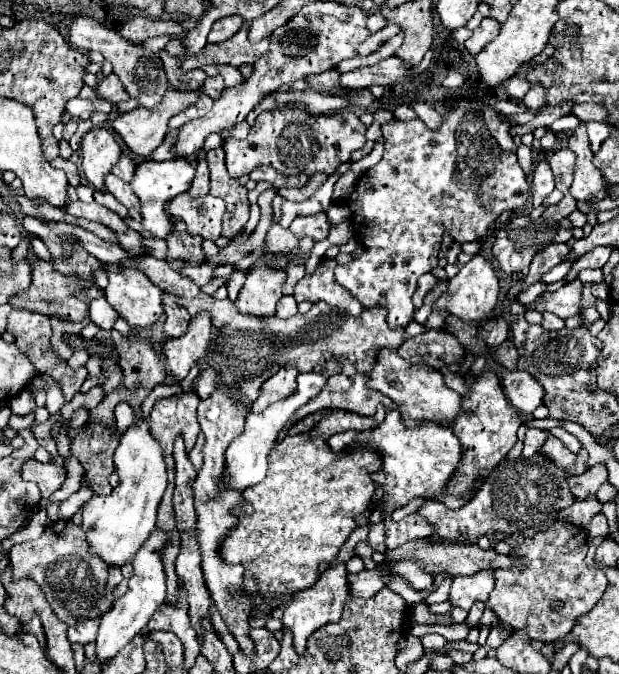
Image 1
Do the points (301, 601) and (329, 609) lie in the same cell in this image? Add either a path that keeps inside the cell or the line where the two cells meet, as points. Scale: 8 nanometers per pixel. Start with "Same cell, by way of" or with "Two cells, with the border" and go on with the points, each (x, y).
Same cell, by way of (315, 607)

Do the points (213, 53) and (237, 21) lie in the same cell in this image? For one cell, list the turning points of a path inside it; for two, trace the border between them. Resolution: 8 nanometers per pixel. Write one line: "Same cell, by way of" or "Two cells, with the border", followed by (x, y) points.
Two cells, with the border (207, 43), (226, 42), (226, 40), (232, 38), (234, 34), (237, 34), (239, 31), (241, 31), (243, 27), (248, 26)

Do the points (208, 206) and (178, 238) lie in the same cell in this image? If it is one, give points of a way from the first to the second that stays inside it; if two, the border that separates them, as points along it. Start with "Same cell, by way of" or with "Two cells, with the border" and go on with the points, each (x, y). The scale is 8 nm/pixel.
Two cells, with the border (169, 215), (179, 215), (179, 217), (183, 220), (183, 223), (185, 223), (187, 231), (193, 237), (202, 237), (203, 239)

